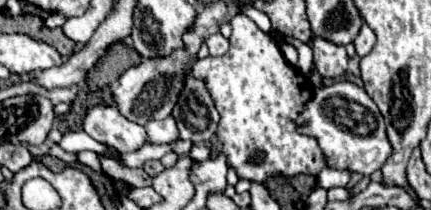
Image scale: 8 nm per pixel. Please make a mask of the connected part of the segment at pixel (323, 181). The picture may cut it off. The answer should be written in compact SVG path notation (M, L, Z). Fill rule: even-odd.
M324 168L317 176L317 185L326 190L333 187L345 187L351 178L351 172L348 170L335 170Z

